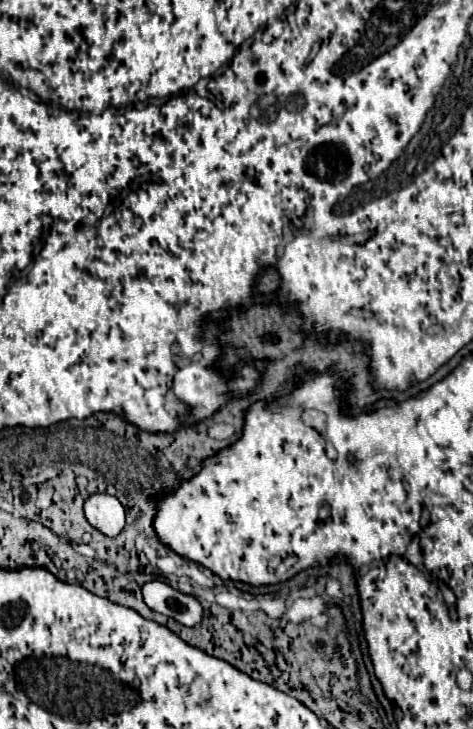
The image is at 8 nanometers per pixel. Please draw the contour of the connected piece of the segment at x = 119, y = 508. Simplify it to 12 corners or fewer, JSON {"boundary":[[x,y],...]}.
{"boundary":[[92,494],[86,520],[106,536],[124,528],[124,506],[116,496]]}

